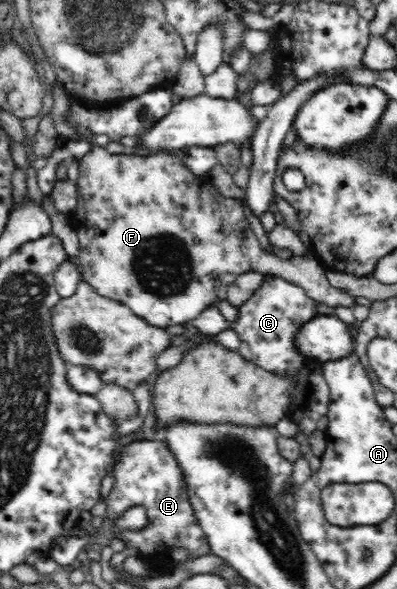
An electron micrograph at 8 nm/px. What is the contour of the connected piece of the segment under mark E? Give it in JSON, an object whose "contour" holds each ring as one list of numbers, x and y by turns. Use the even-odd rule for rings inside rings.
{"contour":[[139,438,139,442,129,443,117,453,108,473,114,478,113,488,106,500,106,516,111,522,116,522,131,506,143,506,147,511,147,526,141,530,125,530,121,540,125,542,125,547,137,549,138,559,146,563,149,569,163,568,165,573,171,573,175,566,169,557,177,548,187,549,195,557,212,552,206,535,196,520,181,469,171,454,167,441]]}

